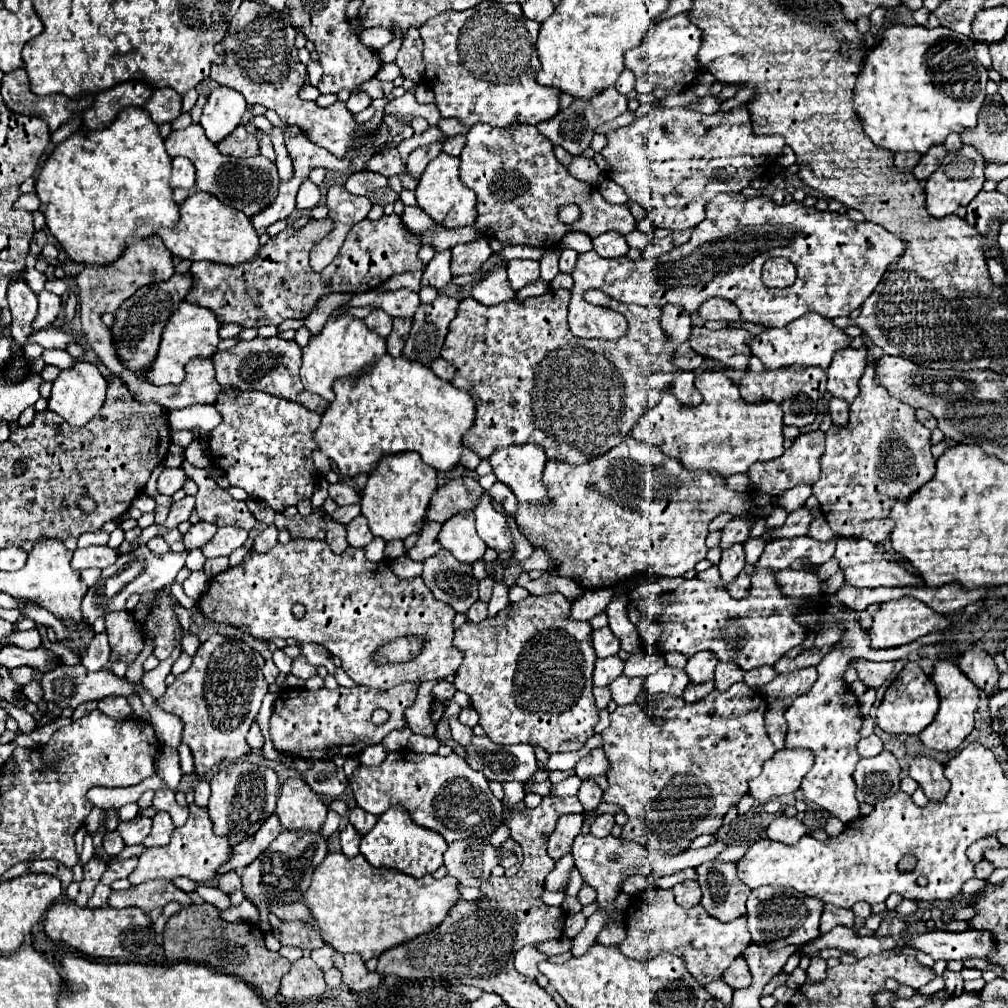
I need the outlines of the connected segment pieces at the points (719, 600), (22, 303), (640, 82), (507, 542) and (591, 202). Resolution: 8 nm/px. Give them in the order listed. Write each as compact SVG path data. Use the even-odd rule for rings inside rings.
M800 536L800 538L780 538L780 540L772 540L766 544L764 554L760 556L760 560L756 562L756 574L752 574L752 590L748 598L736 600L732 598L726 590L722 590L720 584L702 584L700 580L684 580L676 590L664 592L660 594L656 600L630 600L628 604L628 618L630 622L638 628L640 638L644 640L644 644L648 648L660 650L660 652L680 652L686 658L708 650L712 652L720 662L732 662L736 666L740 666L742 670L754 670L760 666L772 666L776 664L776 660L780 660L788 650L800 646L808 632L802 624L798 624L794 620L794 616L798 614L798 606L782 596L780 588L776 586L776 578L772 570L784 570L790 568L792 560L810 560L812 564L820 566L826 560L830 560L834 556L834 542L818 542L810 536Z
M10 280L8 286L8 306L12 310L12 338L18 344L26 344L32 334L32 320L38 312L38 296L30 290L24 280Z
M678 14L668 20L660 20L654 24L640 46L626 52L624 62L626 68L636 76L636 90L640 94L652 92L656 98L664 98L666 94L678 94L686 90L694 78L702 72L702 66L696 60L698 48L702 44L702 32L688 20L688 14Z
M484 492L478 506L474 508L478 536L486 542L488 548L496 550L498 554L514 552L516 546L514 546L514 538L512 538L508 520L504 514L496 512L490 502L492 502L492 498L488 496L488 492Z
M474 124L470 132L466 134L466 146L462 150L462 164L460 164L460 180L466 188L474 190L478 196L478 218L476 228L490 238L500 240L502 244L524 244L534 248L552 248L556 246L564 234L568 232L584 232L590 238L596 238L608 230L616 230L620 234L628 234L634 230L634 218L630 214L628 206L610 204L602 198L596 186L576 180L554 156L552 142L538 134L536 126L518 124L510 128L492 128L486 124ZM576 204L580 208L580 218L574 224L564 224L558 220L558 206Z

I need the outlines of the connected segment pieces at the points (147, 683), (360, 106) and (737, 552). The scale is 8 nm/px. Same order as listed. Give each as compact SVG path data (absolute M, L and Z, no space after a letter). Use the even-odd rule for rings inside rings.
M176 646L174 648L174 652L172 652L172 656L168 658L168 660L164 660L164 662L160 662L154 670L150 670L150 672L146 672L144 674L144 678L142 678L142 686L152 694L152 698L160 698L160 696L164 696L164 692L166 692L166 684L164 684L164 680L166 680L166 676L170 674L170 668L172 668L172 664L174 664L174 660L180 656L180 648Z
M354 90L346 102L346 108L356 114L356 112L362 112L364 108L368 108L372 102L372 98L366 94L366 92L360 92L360 90Z
M734 544L726 552L722 552L722 562L720 562L718 570L720 570L722 580L726 584L730 584L744 570L744 566L746 566L746 562L744 562L744 546Z

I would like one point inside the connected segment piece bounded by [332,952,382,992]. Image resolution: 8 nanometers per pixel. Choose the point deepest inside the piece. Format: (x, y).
(354, 974)

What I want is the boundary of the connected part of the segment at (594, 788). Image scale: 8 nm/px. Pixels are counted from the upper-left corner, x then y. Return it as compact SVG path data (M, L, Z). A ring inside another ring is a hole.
M584 780L580 790L578 790L578 798L580 798L584 810L590 812L602 802L602 790L600 790L600 786L594 780Z

